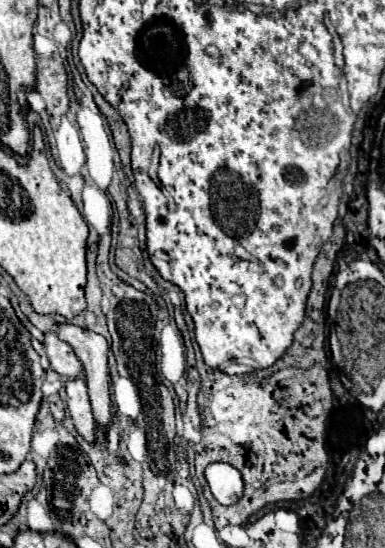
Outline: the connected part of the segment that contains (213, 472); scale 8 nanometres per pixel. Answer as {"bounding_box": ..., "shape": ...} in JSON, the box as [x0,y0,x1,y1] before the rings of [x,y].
{"bounding_box":[206,462,244,506],"shape":[[[214,462],[206,468],[206,480],[212,490],[212,496],[224,504],[230,506],[240,500],[244,494],[244,480],[238,468],[226,462]]]}

